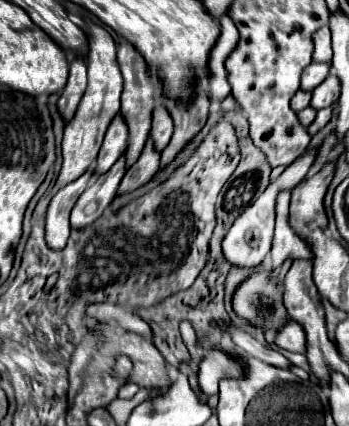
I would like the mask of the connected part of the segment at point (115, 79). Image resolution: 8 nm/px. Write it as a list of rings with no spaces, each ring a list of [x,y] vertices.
[[[85,17],[83,21],[89,27],[89,33],[87,33],[87,37],[89,37],[89,53],[87,53],[89,85],[79,103],[79,109],[75,111],[73,119],[69,119],[69,123],[65,125],[63,167],[61,167],[59,179],[55,183],[57,189],[61,189],[61,185],[65,181],[73,181],[73,177],[79,177],[85,169],[89,169],[89,165],[93,165],[93,161],[97,159],[97,153],[101,149],[101,141],[109,127],[109,121],[119,113],[119,99],[121,99],[121,91],[123,91],[123,75],[121,75],[121,69],[117,63],[115,39],[111,37],[111,33],[105,27],[93,23],[89,17]]]

